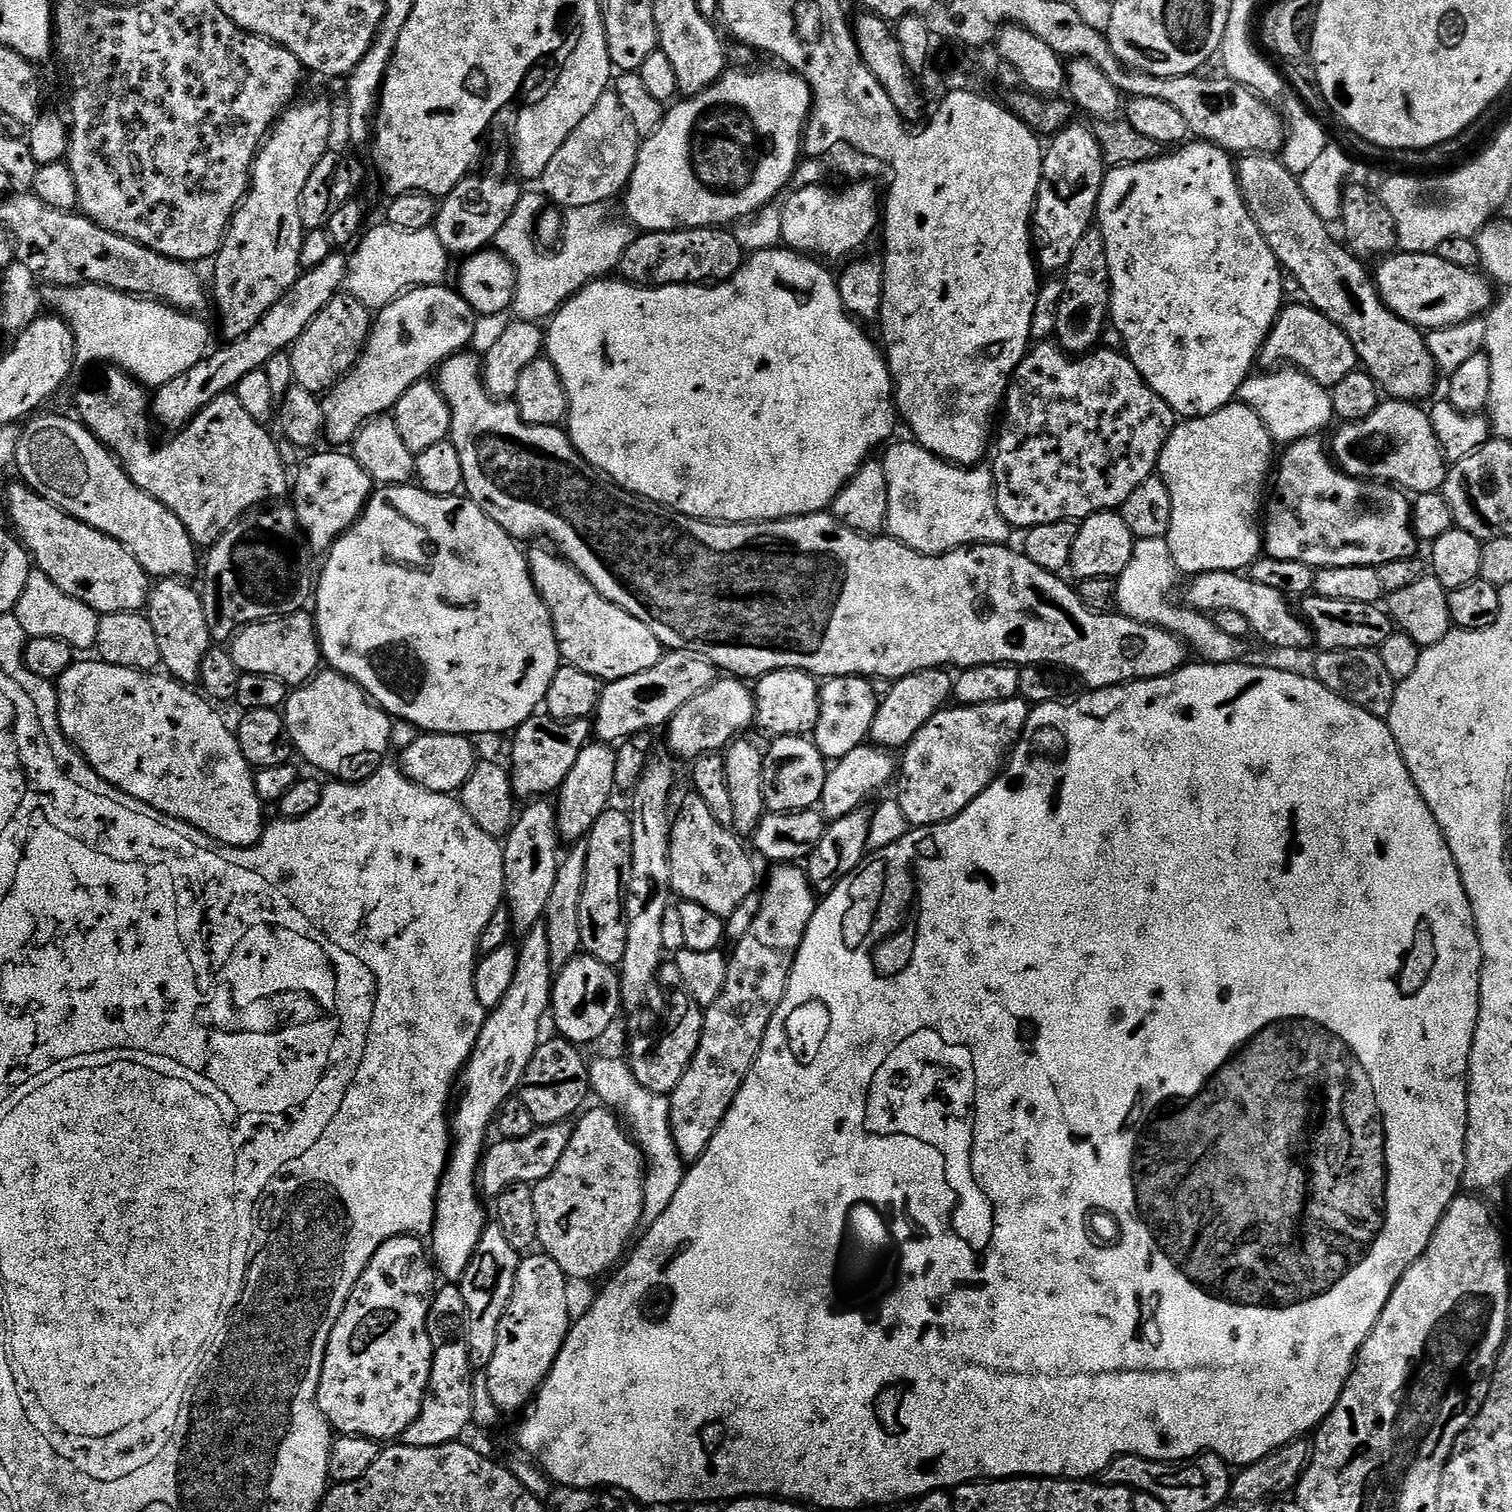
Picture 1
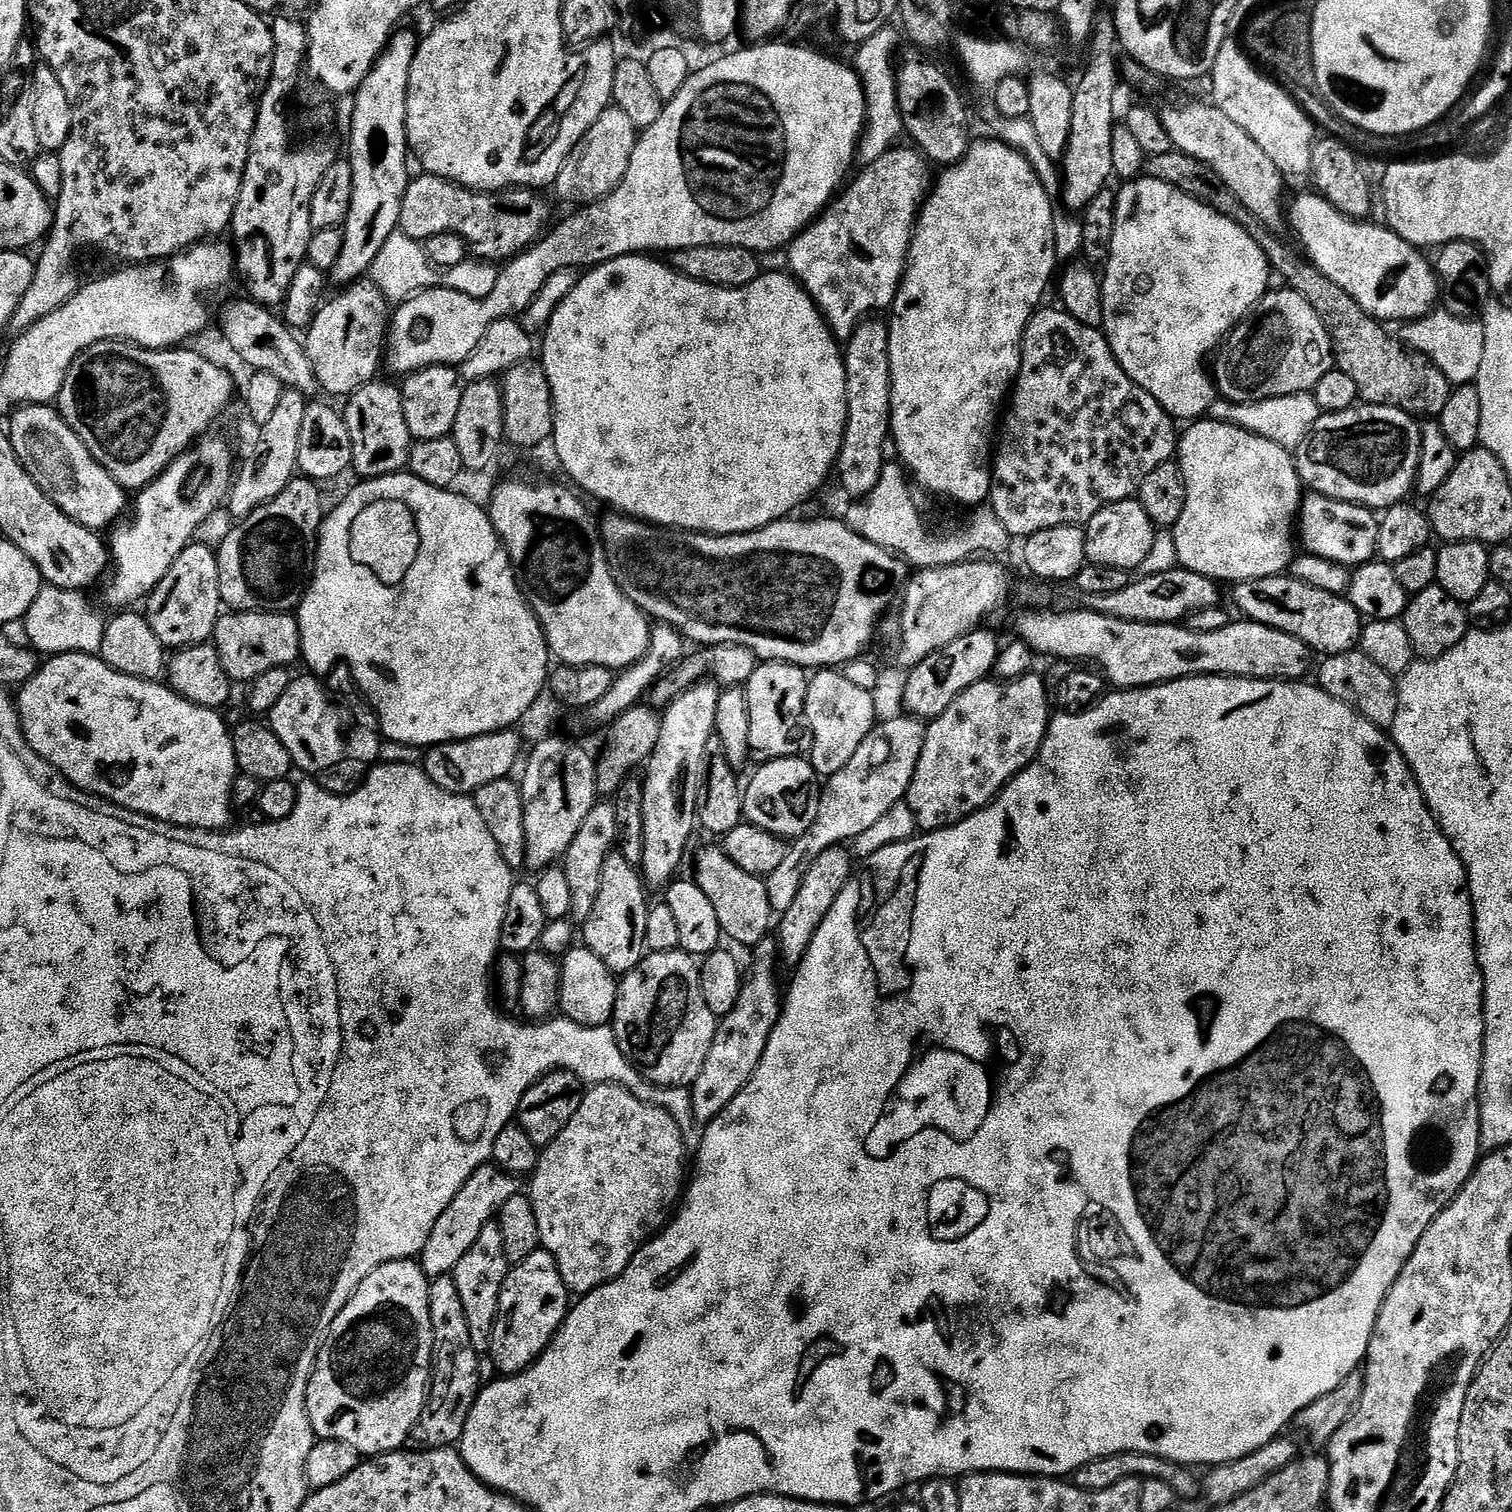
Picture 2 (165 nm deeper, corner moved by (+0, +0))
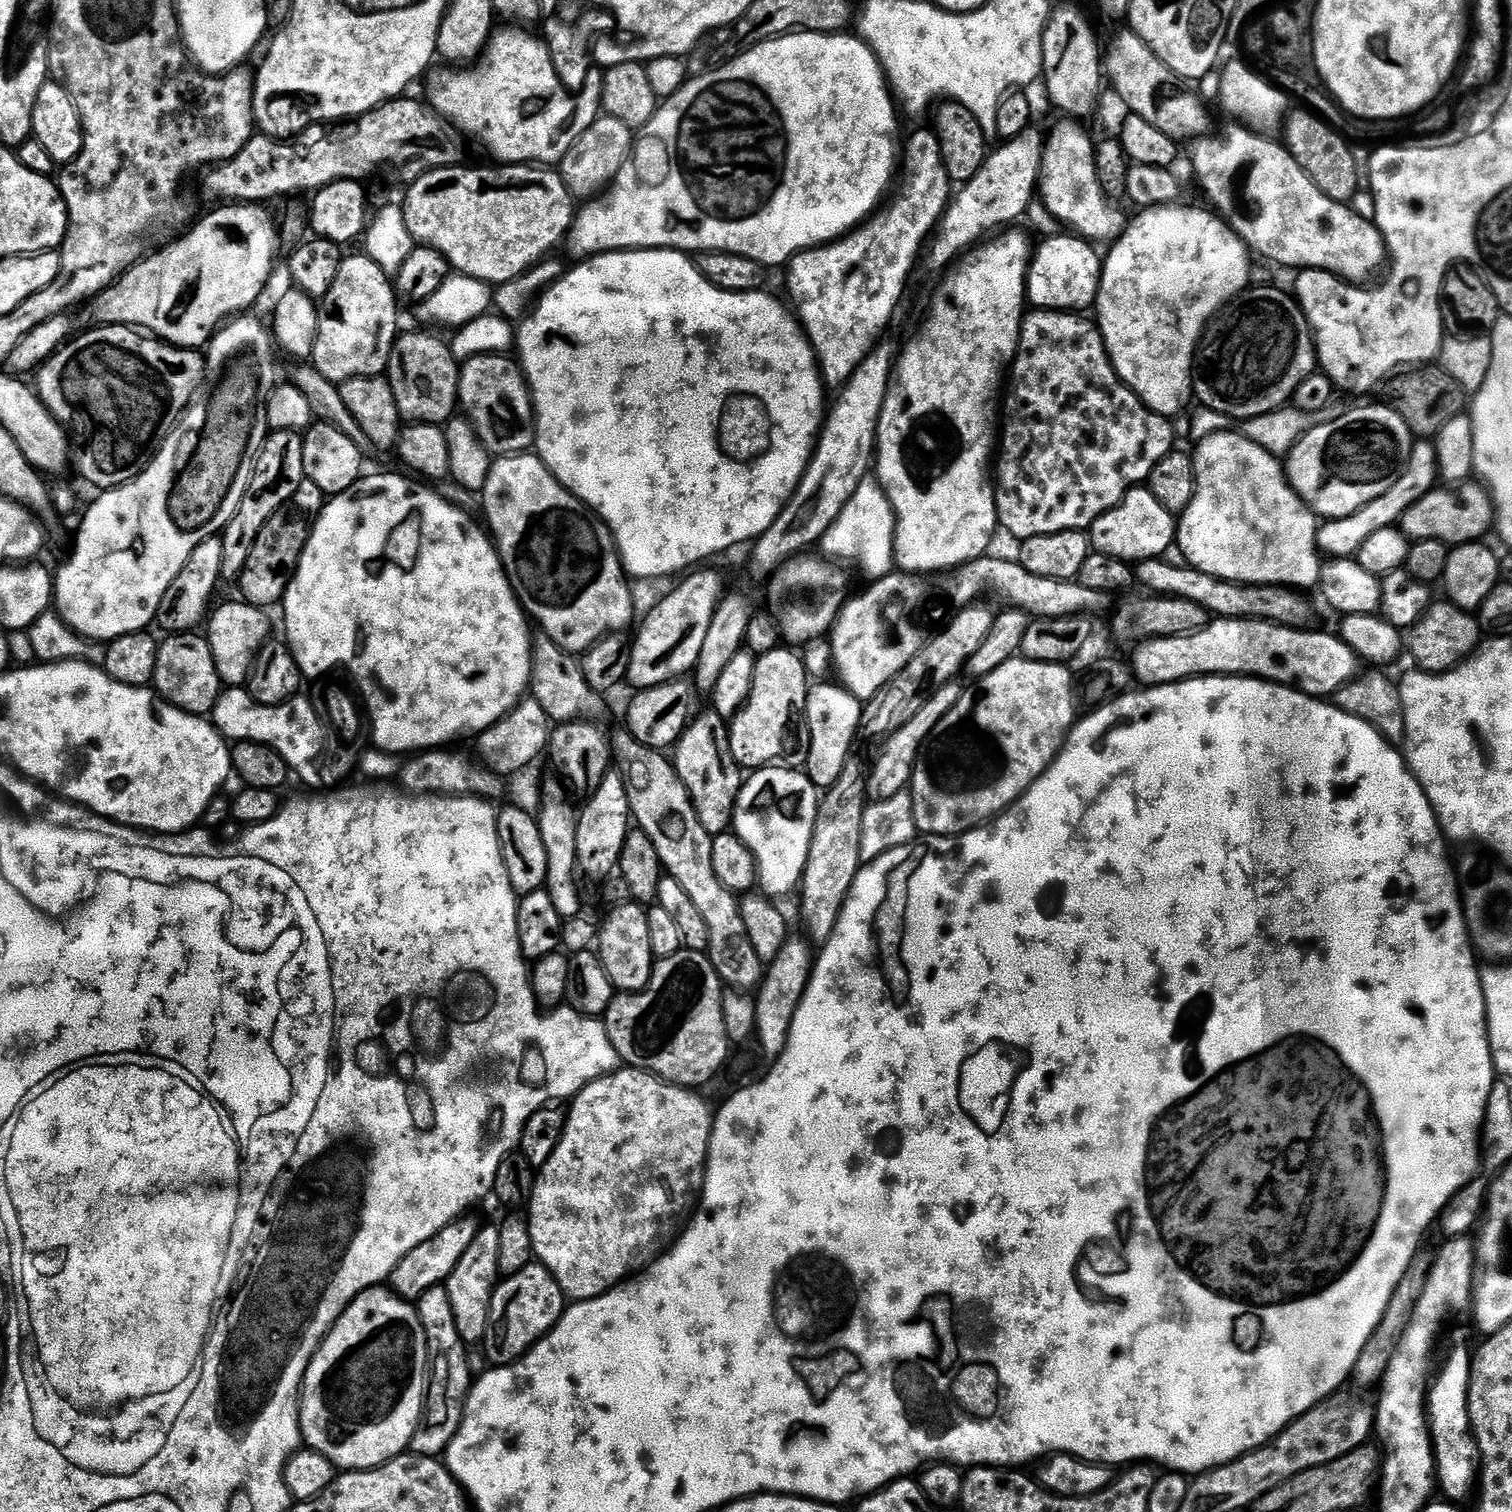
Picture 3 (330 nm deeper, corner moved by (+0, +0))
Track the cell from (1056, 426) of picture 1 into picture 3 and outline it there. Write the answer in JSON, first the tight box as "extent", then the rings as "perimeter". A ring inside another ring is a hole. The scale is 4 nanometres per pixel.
{"extent":[994,310,1174,542],"perimeter":[[[1032,310],[1025,315],[1024,325],[1020,327],[1020,351],[1016,353],[1016,358],[1012,362],[1010,369],[1010,384],[1012,380],[1012,393],[1007,393],[1006,403],[1002,408],[1002,435],[998,440],[998,460],[1000,456],[1000,465],[995,465],[994,468],[994,487],[996,490],[996,518],[1001,529],[1004,528],[1012,536],[1017,536],[1017,541],[1023,542],[1034,538],[1035,536],[1041,536],[1042,534],[1058,534],[1059,532],[1074,532],[1077,530],[1088,530],[1091,529],[1092,523],[1098,519],[1102,514],[1106,514],[1114,506],[1118,506],[1124,500],[1126,495],[1131,488],[1143,485],[1147,481],[1148,475],[1154,470],[1154,466],[1161,460],[1163,456],[1167,456],[1169,452],[1173,451],[1174,444],[1172,444],[1172,428],[1167,419],[1158,415],[1156,412],[1151,412],[1144,403],[1141,402],[1139,396],[1124,384],[1120,380],[1120,375],[1114,370],[1112,361],[1108,359],[1108,351],[1104,345],[1104,339],[1100,333],[1099,327],[1091,319],[1083,320],[1083,315],[1073,314],[1071,311],[1045,311],[1045,310]]]}

